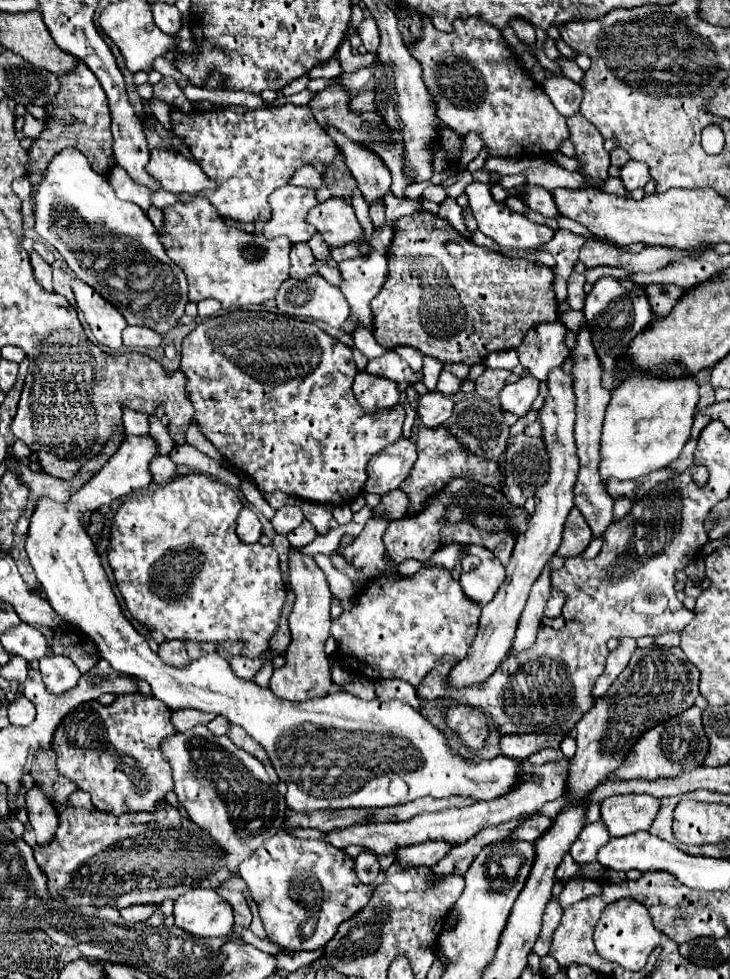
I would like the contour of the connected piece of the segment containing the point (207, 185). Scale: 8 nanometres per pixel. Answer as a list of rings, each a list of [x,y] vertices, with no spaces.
[[[155,149],[147,169],[169,193],[201,193],[217,187],[195,161],[169,149]]]

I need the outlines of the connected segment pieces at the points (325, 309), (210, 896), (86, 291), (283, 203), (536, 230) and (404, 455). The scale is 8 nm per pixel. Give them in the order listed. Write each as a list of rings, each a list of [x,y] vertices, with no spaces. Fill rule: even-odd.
[[[319,273],[313,277],[305,277],[305,281],[293,281],[287,279],[277,293],[277,309],[279,313],[293,317],[293,319],[303,319],[303,321],[323,321],[331,327],[339,327],[347,321],[349,317],[349,303],[345,301],[341,289],[333,287],[327,279],[323,279]]]
[[[191,889],[175,901],[175,925],[195,937],[223,937],[231,933],[233,911],[213,889]]]
[[[79,279],[71,281],[71,289],[75,293],[75,301],[83,311],[85,321],[89,323],[95,339],[103,347],[111,351],[119,351],[123,347],[121,333],[127,327],[121,313],[109,301],[105,301],[93,287],[89,287]]]
[[[285,185],[275,189],[269,197],[269,205],[273,211],[271,221],[265,223],[265,237],[289,237],[293,243],[309,241],[315,233],[313,225],[307,223],[307,213],[317,205],[315,191],[295,185]]]
[[[473,181],[471,185],[465,187],[465,193],[469,197],[469,207],[473,211],[473,217],[477,219],[479,231],[483,231],[487,237],[491,237],[497,245],[503,247],[517,247],[517,249],[533,249],[537,245],[543,245],[545,241],[549,241],[553,237],[553,229],[547,225],[539,225],[533,223],[531,219],[527,219],[525,215],[519,215],[515,211],[511,211],[509,207],[505,207],[505,203],[497,203],[491,193],[489,193],[489,183],[477,183]]]
[[[401,437],[393,445],[385,447],[377,457],[371,457],[367,465],[369,479],[363,487],[365,493],[375,493],[375,495],[385,495],[391,489],[397,489],[401,481],[409,475],[413,463],[417,461],[415,445],[411,439]]]

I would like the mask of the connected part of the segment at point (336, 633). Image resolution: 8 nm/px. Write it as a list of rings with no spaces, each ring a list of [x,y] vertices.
[[[423,561],[423,569],[411,577],[381,575],[367,581],[353,599],[353,607],[333,619],[331,637],[337,641],[337,653],[333,659],[337,665],[353,671],[355,675],[375,679],[403,679],[413,687],[419,687],[423,677],[435,667],[441,657],[453,657],[461,661],[473,643],[481,617],[481,605],[465,597],[461,583],[453,579],[449,569]]]

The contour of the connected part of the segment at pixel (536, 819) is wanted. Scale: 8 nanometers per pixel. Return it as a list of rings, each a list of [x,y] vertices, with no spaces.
[[[533,815],[529,819],[525,819],[519,827],[515,827],[509,835],[509,839],[515,839],[515,841],[535,841],[545,829],[549,829],[551,825],[551,817],[545,817],[545,815]]]

